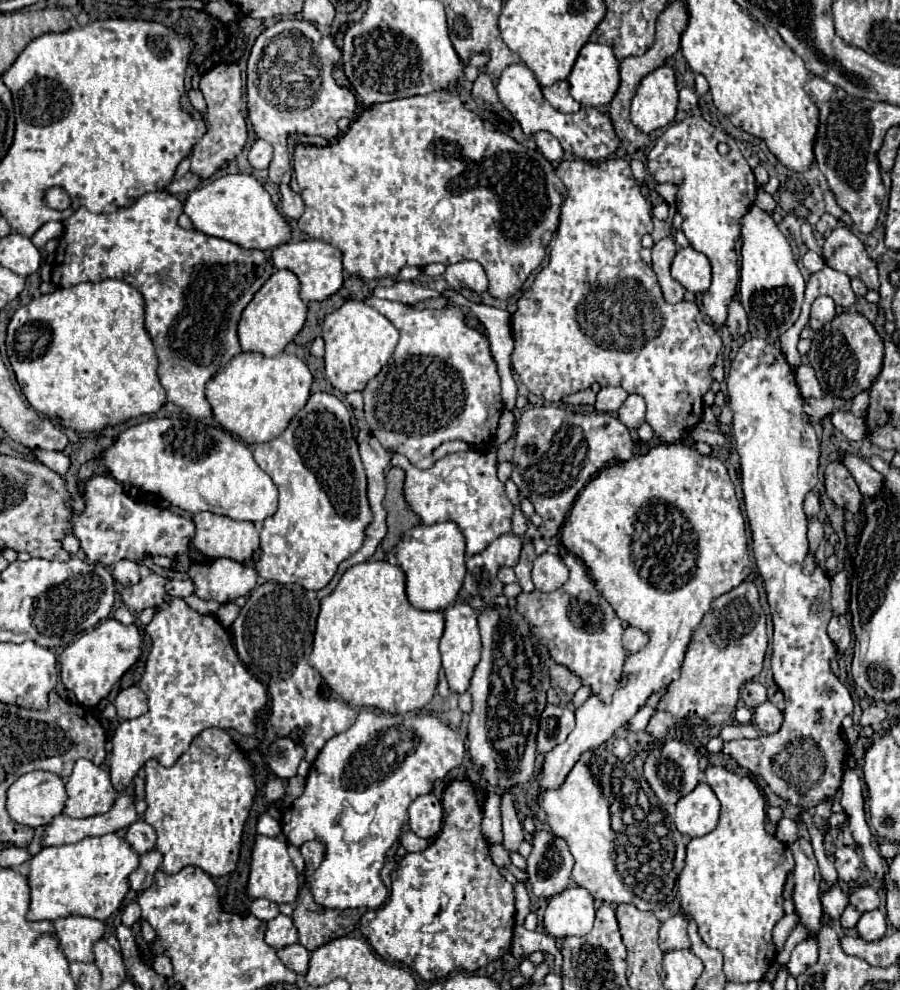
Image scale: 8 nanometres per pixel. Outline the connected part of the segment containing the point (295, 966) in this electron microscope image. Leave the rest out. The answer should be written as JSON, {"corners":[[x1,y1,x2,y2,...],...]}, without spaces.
{"corners":[[290,944,278,950,278,958,282,960,284,966,288,966,290,970,298,972,298,974,306,974,308,970,308,960,310,960,310,952,300,944]]}

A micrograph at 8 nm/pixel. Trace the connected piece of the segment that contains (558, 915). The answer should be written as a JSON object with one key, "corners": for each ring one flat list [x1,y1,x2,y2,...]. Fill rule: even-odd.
{"corners":[[576,886,548,900,544,928,554,938,584,936,594,924,594,898,588,890]]}

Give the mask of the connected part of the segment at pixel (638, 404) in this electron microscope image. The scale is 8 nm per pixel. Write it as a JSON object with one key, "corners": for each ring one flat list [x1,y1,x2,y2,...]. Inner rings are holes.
{"corners":[[630,394,626,398,626,402,622,404,622,408,618,410,618,418,622,420,622,424,626,424,628,428,638,428,644,424,644,414,646,414,646,402,642,396,638,394]]}

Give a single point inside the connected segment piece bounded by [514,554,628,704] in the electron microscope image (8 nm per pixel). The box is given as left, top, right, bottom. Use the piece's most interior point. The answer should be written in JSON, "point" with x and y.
{"point":[580,629]}

